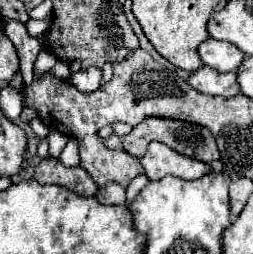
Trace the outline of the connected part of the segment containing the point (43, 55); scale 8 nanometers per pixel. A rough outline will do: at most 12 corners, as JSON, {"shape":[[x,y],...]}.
{"shape":[[43,48],[35,60],[35,76],[51,70],[57,56]]}

